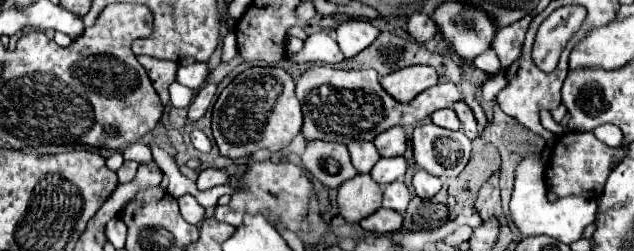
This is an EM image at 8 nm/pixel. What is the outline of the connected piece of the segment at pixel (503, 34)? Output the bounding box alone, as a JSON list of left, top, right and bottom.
[493,16,533,68]

